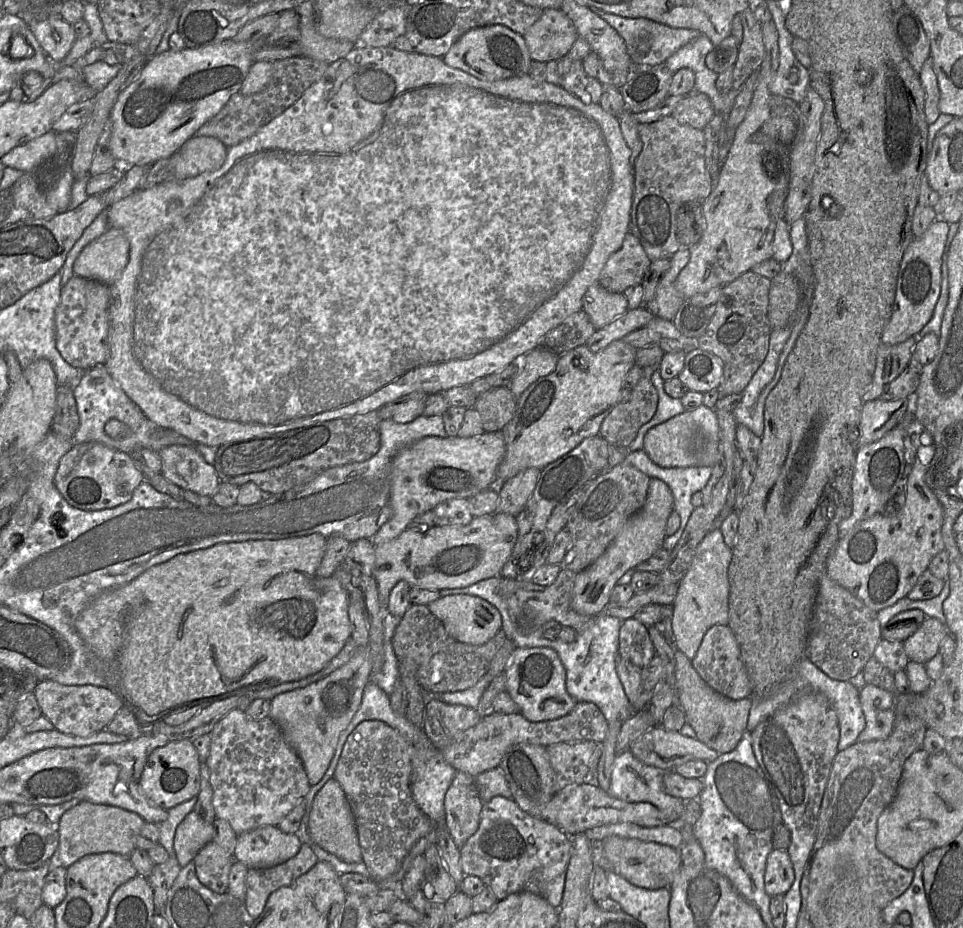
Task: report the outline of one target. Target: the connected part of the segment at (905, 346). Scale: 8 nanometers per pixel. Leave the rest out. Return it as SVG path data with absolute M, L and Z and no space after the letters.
M910 337L897 345L880 343L870 387L863 395L863 403L879 399L886 387L909 365L917 337Z

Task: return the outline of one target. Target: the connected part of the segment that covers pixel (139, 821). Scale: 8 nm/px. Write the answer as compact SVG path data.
M79 801L74 807L67 810L62 815L58 825L55 825L59 834L59 844L53 859L48 862L53 862L54 865L62 866L67 869L79 859L92 854L112 852L129 857L136 848L136 837L145 823L146 821L135 812L106 804Z

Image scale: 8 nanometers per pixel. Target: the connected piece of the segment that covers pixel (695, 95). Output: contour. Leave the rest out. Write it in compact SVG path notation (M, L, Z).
M692 91L677 104L671 116L682 124L703 131L715 114L709 97L704 93Z

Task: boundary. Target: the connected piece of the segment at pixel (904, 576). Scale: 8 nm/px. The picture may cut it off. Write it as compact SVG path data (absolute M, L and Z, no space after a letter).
M922 431L920 444L921 446L916 450L912 471L905 483L906 502L903 509L895 516L877 514L861 521L846 535L839 537L827 559L826 574L876 612L907 597L919 577L928 569L931 559L945 551L941 533L944 521L943 507L925 480L926 472L935 454L933 439L927 431Z

